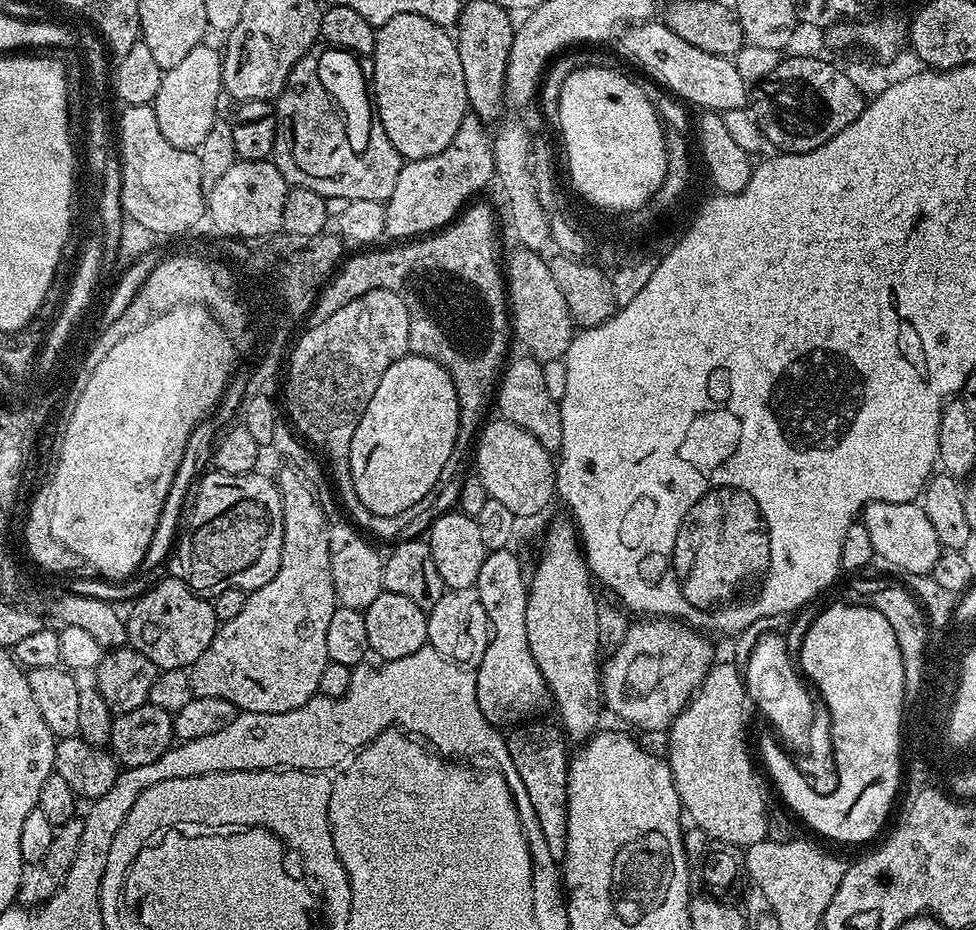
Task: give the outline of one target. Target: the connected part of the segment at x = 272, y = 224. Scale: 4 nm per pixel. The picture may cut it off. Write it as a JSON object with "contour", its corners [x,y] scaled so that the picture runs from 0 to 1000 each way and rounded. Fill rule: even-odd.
{"contour":[[[243,171],[242,176],[236,178],[236,183],[232,183],[232,187],[227,187],[227,191],[223,191],[223,196],[219,196],[217,202],[212,203],[211,230],[220,232],[221,240],[225,241],[225,245],[228,246],[226,255],[248,255],[251,251],[257,251],[261,256],[267,256],[267,254],[277,253],[278,249],[286,251],[290,239],[290,223],[293,219],[296,203],[295,195],[283,182],[283,177],[278,171]]]}

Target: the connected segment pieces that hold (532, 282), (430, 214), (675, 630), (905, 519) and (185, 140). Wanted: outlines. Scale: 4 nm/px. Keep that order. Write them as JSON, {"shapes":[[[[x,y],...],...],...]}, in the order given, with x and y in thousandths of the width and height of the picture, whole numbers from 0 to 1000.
{"shapes":[[[[535,269],[518,284],[518,306],[525,357],[529,366],[554,390],[577,386],[590,353],[579,317],[568,300],[566,287],[557,275]]],[[[487,123],[476,125],[469,144],[457,161],[441,170],[419,172],[411,175],[408,197],[404,209],[395,216],[397,253],[410,256],[430,256],[445,251],[463,240],[469,229],[500,197],[505,197],[508,174],[504,165],[504,146],[498,139],[497,130]]],[[[683,663],[654,667],[644,672],[639,690],[616,717],[616,749],[620,762],[658,785],[683,786],[732,713],[726,688],[712,676]]],[[[894,540],[883,547],[883,562],[891,574],[894,595],[902,598],[922,617],[952,618],[957,613],[965,592],[961,583],[961,574],[957,574],[957,566],[953,557],[949,557],[946,545],[942,541],[931,540]]],[[[210,45],[199,49],[182,71],[168,77],[166,88],[162,92],[162,101],[158,109],[162,140],[166,140],[170,153],[174,157],[202,160],[215,141],[215,135],[223,127],[221,115],[225,112],[230,85],[227,75],[230,67],[224,51],[216,52],[216,46]]]]}

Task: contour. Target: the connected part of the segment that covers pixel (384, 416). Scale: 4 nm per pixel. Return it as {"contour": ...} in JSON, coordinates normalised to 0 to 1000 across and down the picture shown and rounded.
{"contour":[[[419,381],[413,383],[410,387],[405,387],[400,394],[400,398],[395,398],[395,402],[391,402],[391,411],[387,411],[387,419],[383,419],[383,428],[379,428],[379,432],[367,454],[367,462],[363,462],[363,475],[359,475],[361,517],[363,518],[363,527],[367,531],[371,544],[375,544],[375,548],[379,548],[385,555],[410,555],[416,548],[433,542],[436,531],[441,531],[441,527],[444,526],[445,518],[449,518],[456,511],[457,497],[461,497],[470,466],[471,433],[469,432],[467,415],[458,397],[449,388],[443,387],[439,383]]]}

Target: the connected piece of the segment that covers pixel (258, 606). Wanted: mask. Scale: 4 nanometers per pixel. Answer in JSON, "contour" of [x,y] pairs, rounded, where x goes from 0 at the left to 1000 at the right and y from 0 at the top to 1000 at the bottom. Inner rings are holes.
{"contour":[[[290,502],[285,508],[285,524],[291,541],[291,604],[273,630],[254,638],[252,652],[248,652],[244,665],[231,667],[222,674],[215,695],[207,699],[207,708],[199,711],[193,723],[198,749],[232,751],[232,755],[240,755],[246,766],[285,768],[314,759],[314,755],[328,744],[330,720],[334,720],[338,712],[334,676],[338,673],[338,665],[342,665],[346,646],[340,620],[342,585],[336,582],[337,556],[329,543],[320,541],[315,525]]]}

